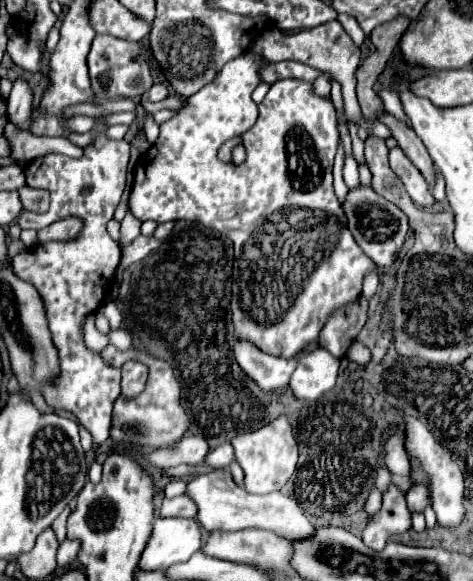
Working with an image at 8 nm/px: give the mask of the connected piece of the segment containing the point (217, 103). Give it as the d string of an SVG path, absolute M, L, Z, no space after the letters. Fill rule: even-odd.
M246 51L217 73L213 82L190 96L184 109L160 125L156 143L138 159L134 173L136 179L130 191L130 213L141 222L152 220L161 224L186 219L210 225L218 231L228 231L226 237L232 239L232 243L240 243L232 289L232 321L236 335L256 343L264 353L292 357L304 345L318 343L324 323L336 309L360 297L362 279L374 263L352 239L342 203L332 191L332 165L340 141L332 101L328 97L314 95L312 83L308 81L280 79L270 85L264 101L256 107L250 95L260 85L258 69L262 65L264 59ZM238 135L242 135L246 143L246 163L222 163L218 159L218 149Z

